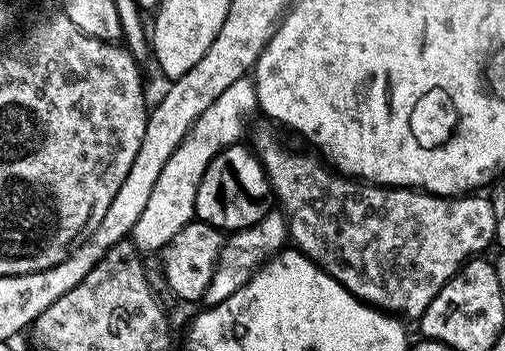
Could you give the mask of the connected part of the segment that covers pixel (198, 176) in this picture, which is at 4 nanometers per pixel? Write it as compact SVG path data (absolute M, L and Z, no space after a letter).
M250 77L236 80L229 84L201 116L189 128L185 140L177 144L177 152L169 156L165 168L161 168L161 176L157 176L157 185L153 187L153 192L149 200L145 203L145 209L142 210L137 224L133 224L133 232L130 241L135 243L144 255L154 255L156 252L162 252L195 218L195 205L197 204L197 188L201 188L201 180L205 176L205 168L218 156L226 146L234 146L240 141L243 134L243 125L247 122L247 117L251 113L256 113L259 101L255 95L255 84Z

